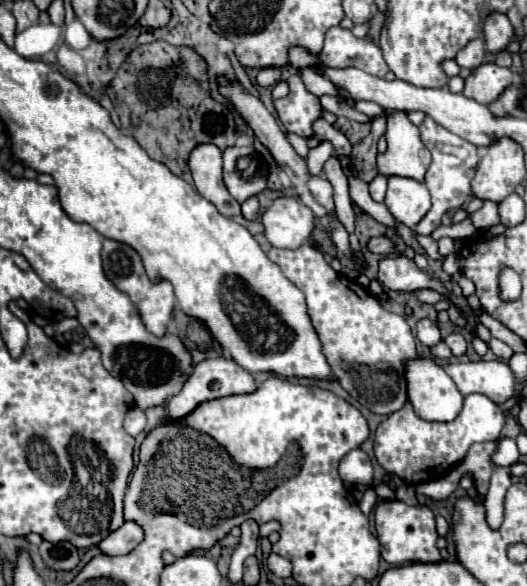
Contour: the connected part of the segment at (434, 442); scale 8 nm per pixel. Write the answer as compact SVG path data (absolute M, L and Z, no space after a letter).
M468 394L464 398L464 408L452 422L426 422L416 416L412 404L406 402L398 412L390 414L384 422L378 424L374 436L374 452L378 464L402 478L406 484L428 482L444 476L466 456L468 448L474 442L496 440L504 428L504 414L498 404L494 404L484 394Z

